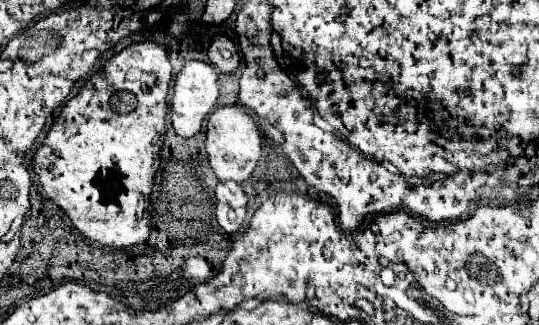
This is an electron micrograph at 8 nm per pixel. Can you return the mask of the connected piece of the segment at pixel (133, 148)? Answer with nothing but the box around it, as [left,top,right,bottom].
[33,42,171,250]

